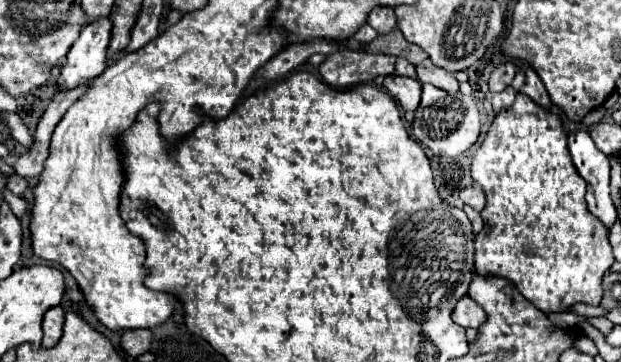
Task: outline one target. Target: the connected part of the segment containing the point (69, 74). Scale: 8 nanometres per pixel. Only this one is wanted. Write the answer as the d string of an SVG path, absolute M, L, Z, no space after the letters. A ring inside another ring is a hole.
M100 17L82 29L80 37L66 55L66 65L62 67L62 75L58 79L62 91L78 87L88 79L98 77L106 69L104 61L108 55L110 37L112 37L110 17Z

